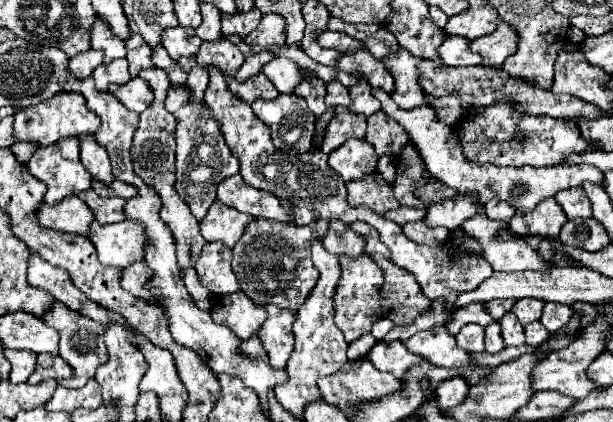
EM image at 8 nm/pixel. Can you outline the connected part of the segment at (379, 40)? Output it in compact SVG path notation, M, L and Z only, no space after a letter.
M331 18L327 28L337 30L337 32L345 32L353 38L363 40L367 44L367 50L371 54L375 54L377 58L383 58L389 52L399 48L395 36L391 36L391 32L385 26L379 26L379 24L345 24L339 18Z

